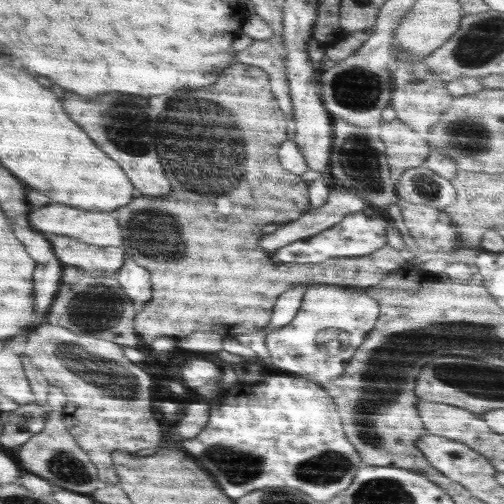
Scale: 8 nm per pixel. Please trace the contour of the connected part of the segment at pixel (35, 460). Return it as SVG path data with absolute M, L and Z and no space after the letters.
M52 412L45 424L46 426L36 436L32 436L28 442L18 448L16 459L19 466L25 471L50 481L54 487L59 486L81 495L89 495L95 490L104 488L107 483L98 479L97 469L89 456L66 430L62 414Z

